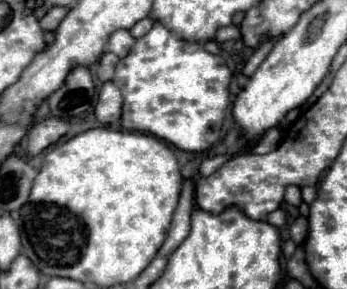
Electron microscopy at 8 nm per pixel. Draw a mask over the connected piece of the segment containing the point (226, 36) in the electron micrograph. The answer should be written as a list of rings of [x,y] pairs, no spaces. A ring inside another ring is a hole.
[[[228,25],[228,27],[220,27],[216,31],[216,41],[230,41],[230,39],[238,39],[238,27],[236,25]]]

